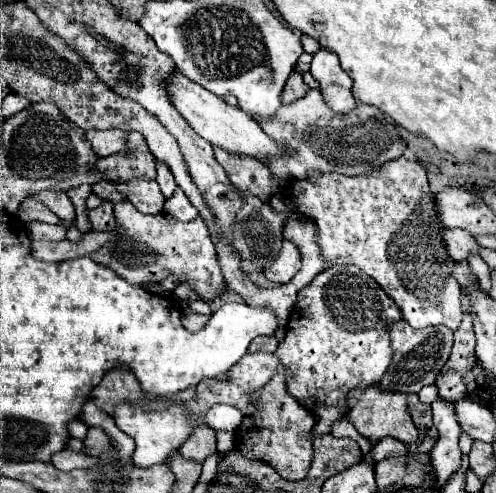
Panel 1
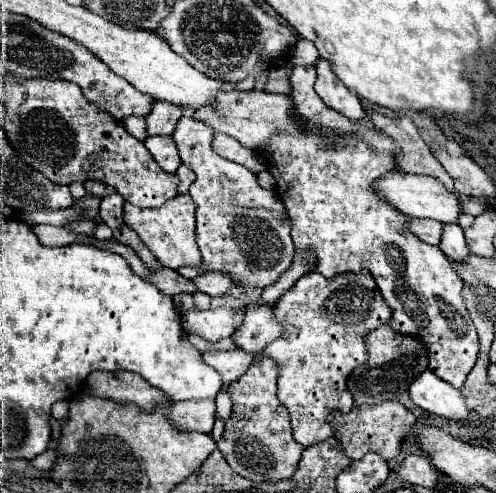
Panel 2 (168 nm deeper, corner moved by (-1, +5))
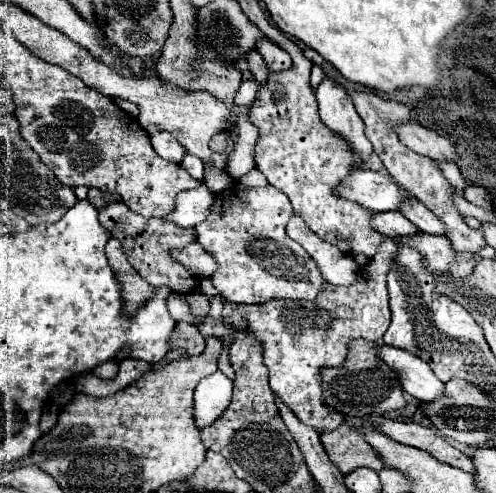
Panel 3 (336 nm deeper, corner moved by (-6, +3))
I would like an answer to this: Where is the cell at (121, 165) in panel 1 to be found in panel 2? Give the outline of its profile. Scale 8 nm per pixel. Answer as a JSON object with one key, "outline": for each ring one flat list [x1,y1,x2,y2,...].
{"outline":[[155,100,153,106,151,106,149,116,145,118,149,136,153,136,153,134,163,134,163,136,171,134,171,130,175,130,176,124,184,114,185,109,181,106,176,106,171,102]]}

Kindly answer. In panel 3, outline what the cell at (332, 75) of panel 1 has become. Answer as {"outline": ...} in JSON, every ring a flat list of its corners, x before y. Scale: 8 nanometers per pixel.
{"outline":[[326,76,316,90,316,100,322,122,350,144,358,164,366,164,372,154,372,144,364,134,364,122,358,116,346,88]]}

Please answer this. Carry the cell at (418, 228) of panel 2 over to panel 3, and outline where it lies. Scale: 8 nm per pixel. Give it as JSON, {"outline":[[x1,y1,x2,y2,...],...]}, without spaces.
{"outline":[[378,212,372,216,372,226,394,240,418,234,418,228,414,228,414,224,410,224,410,220,406,220,400,212]]}

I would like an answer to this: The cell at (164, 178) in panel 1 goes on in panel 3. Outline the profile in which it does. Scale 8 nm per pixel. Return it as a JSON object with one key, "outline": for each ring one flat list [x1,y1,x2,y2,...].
{"outline":[[156,132,150,136,150,142,152,142,156,154,162,156,164,160,180,164,182,158,186,156,186,150,176,142,176,138,170,132]]}

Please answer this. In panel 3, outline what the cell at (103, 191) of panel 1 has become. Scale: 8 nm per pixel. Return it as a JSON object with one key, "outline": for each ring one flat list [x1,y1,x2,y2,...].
{"outline":[[90,188,88,200,90,200,96,208,104,208,104,206,110,204,110,202,118,202,120,196,118,196,118,194,110,194,110,192,102,192,102,190,98,190,98,188]]}

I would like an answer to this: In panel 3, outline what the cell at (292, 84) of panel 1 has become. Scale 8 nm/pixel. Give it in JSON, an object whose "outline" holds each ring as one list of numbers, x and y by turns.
{"outline":[[254,50,254,52,250,52,250,54,246,56,246,62,248,62,248,68,250,68,254,80,256,80,260,86,264,86,268,74,270,74,270,70,266,68,266,62,262,60,262,56]]}

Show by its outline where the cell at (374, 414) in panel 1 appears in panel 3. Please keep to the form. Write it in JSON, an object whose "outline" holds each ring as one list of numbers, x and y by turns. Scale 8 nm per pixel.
{"outline":[[368,418,350,420,332,432,320,434,320,440,322,440,332,464,336,464,342,474,348,474,360,466,374,468,376,472,384,470,382,458,364,440,364,432,362,432,364,426,370,426]]}

